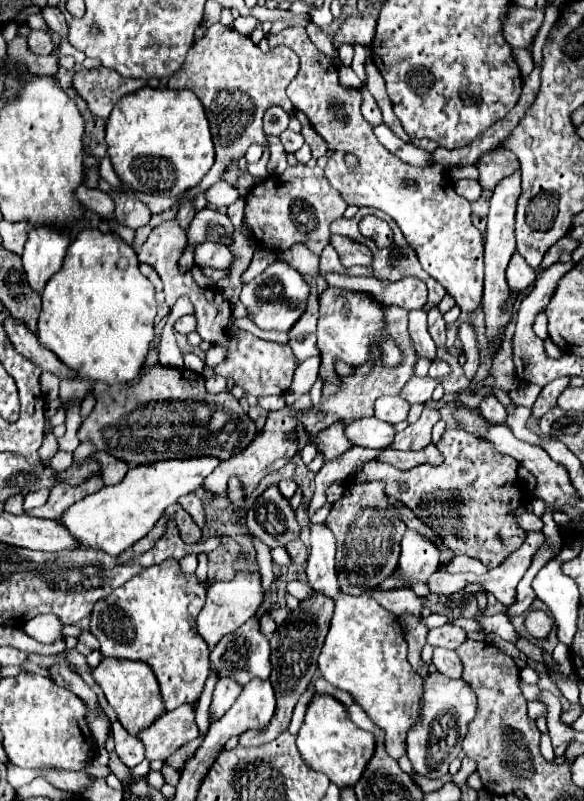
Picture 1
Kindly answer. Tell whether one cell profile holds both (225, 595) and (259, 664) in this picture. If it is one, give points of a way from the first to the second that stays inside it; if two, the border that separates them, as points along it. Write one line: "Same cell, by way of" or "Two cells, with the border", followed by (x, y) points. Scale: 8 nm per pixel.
Two cells, with the border (212, 649), (216, 643), (222, 640), (224, 635), (233, 633), (238, 627), (246, 623), (250, 617), (254, 616)

